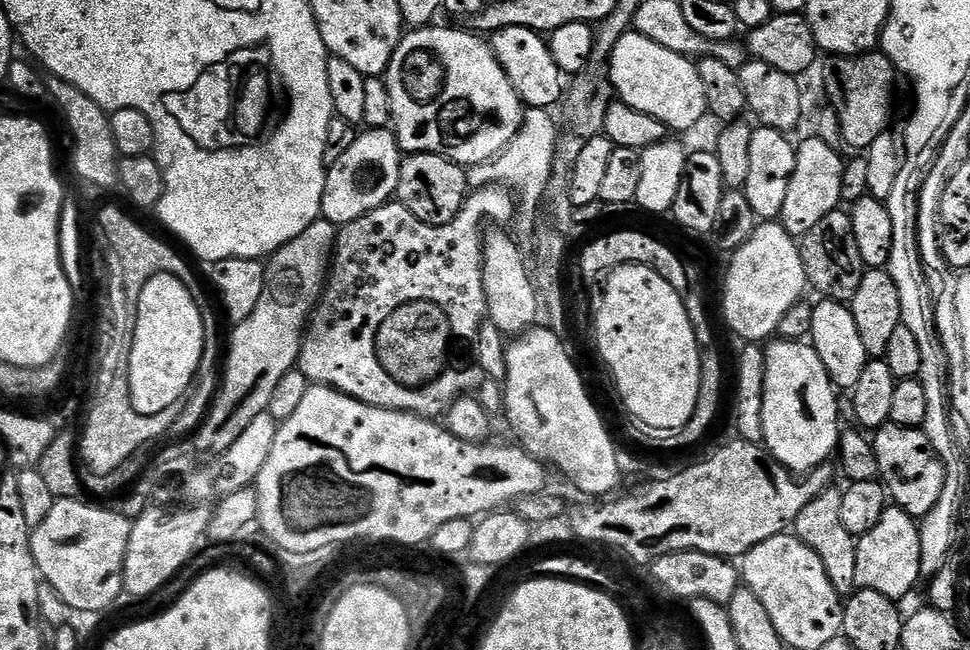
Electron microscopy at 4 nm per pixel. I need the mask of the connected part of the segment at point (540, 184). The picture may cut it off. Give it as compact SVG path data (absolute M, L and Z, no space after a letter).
M528 108L518 134L496 159L484 164L473 164L466 170L469 187L475 190L488 184L505 184L518 195L519 209L521 206L528 214L535 213L553 170L554 146L557 144L559 127L552 115L549 109Z

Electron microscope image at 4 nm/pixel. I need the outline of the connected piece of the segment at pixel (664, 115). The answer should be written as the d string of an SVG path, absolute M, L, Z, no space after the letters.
M629 30L618 46L614 46L612 86L623 103L642 114L650 114L650 118L658 118L658 122L671 131L673 128L676 132L688 132L703 116L709 115L706 90L696 64L687 56L666 50L666 46L658 46L658 42L650 42L650 38L634 30Z

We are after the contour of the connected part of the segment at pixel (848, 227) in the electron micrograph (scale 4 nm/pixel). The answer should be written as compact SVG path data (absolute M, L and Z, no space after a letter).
M837 210L826 214L810 234L799 241L802 266L808 275L809 285L817 288L821 297L850 302L854 294L858 294L858 285L866 271L862 262L862 254L858 251L858 242L854 239L854 226L851 215L847 211Z

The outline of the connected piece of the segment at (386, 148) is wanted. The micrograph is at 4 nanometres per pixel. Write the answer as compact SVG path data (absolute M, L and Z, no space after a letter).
M369 128L353 135L350 147L342 153L342 158L335 160L326 168L326 186L322 198L322 216L332 224L343 226L362 218L362 214L370 214L370 210L378 210L378 206L389 203L396 195L398 174L402 153L396 140L395 131L388 128Z

